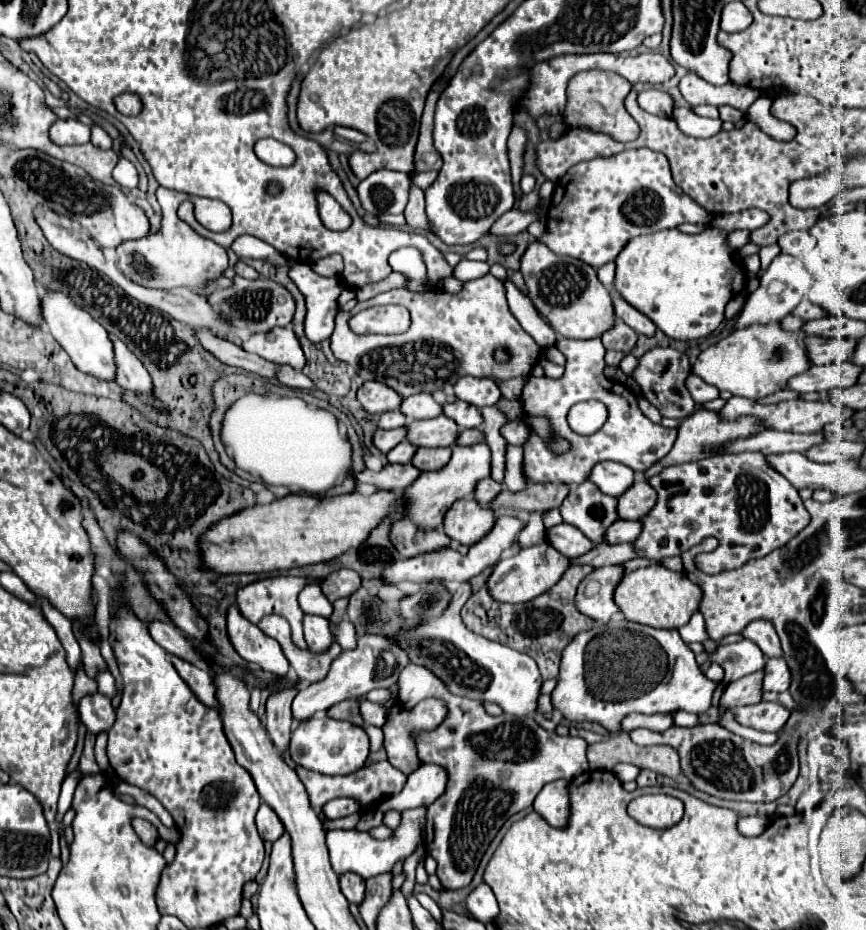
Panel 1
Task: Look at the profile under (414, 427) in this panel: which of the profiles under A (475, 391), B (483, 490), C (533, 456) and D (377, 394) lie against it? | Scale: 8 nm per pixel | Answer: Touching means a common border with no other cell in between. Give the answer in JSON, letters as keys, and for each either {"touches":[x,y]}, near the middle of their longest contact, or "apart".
{"A":"apart","B":"apart","C":"apart","D":"apart"}

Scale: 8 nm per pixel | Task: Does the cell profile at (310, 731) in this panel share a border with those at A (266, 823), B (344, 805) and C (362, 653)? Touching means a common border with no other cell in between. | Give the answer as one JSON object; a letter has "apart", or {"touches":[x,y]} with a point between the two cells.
{"A":"apart","B":"apart","C":{"touches":[311,717]}}

